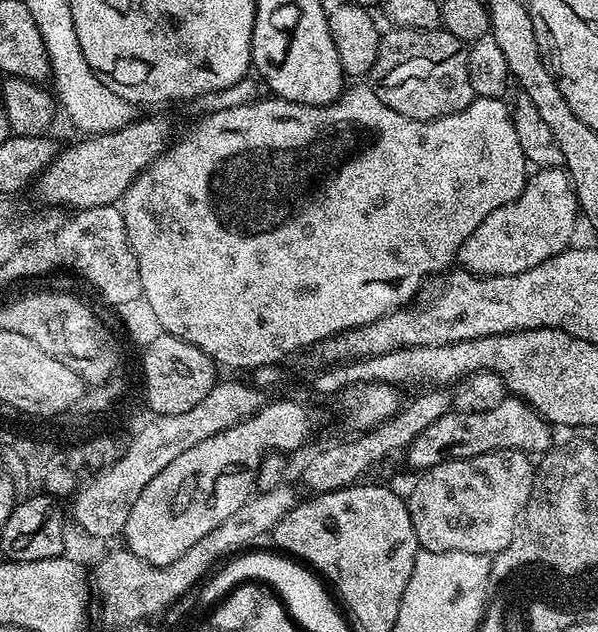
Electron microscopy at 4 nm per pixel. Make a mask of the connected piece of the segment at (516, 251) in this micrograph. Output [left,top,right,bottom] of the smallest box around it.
[457,169,580,277]

